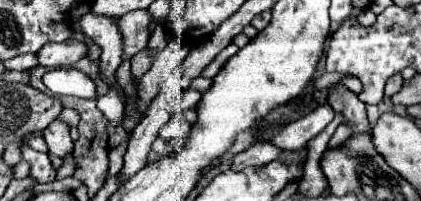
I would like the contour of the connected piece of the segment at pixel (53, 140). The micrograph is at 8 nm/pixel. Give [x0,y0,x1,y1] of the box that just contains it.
[44,121,74,159]

